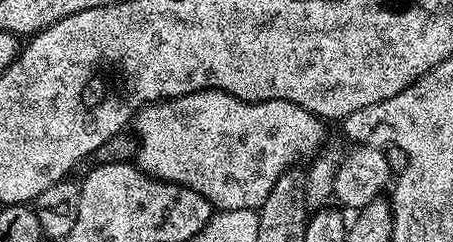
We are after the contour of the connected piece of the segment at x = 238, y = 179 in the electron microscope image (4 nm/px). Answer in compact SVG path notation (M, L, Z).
M209 89L193 91L175 99L163 99L160 103L148 103L139 107L132 120L132 131L138 140L136 166L154 179L178 183L200 193L210 202L211 208L223 211L253 211L261 207L264 197L272 193L272 185L276 185L278 178L293 168L290 166L297 159L313 156L323 146L322 138L326 131L322 127L325 127L323 120L300 109L300 105L279 99L250 103L247 99Z

